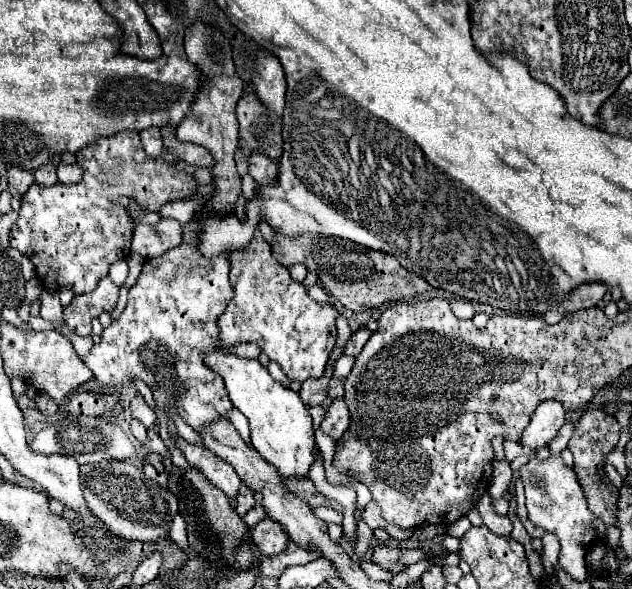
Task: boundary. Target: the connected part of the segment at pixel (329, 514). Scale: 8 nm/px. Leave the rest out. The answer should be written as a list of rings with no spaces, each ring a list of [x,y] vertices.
[[[319,506],[319,508],[313,508],[313,514],[315,514],[317,518],[321,518],[323,522],[335,522],[335,524],[341,524],[341,514],[335,512],[333,508]]]

